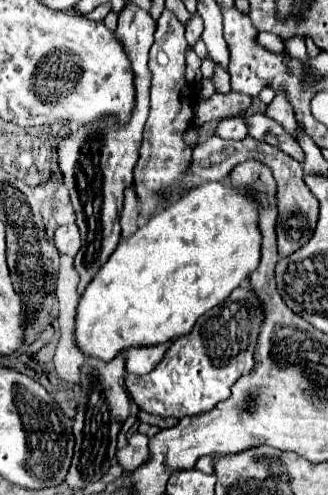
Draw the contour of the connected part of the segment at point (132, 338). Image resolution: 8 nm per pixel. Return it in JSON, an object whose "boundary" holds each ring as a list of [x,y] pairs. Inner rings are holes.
{"boundary":[[[207,182],[153,214],[129,240],[119,242],[111,258],[85,288],[75,316],[75,342],[79,350],[87,356],[111,360],[131,346],[165,344],[171,338],[189,334],[201,314],[223,302],[257,268],[261,260],[257,212],[257,200],[249,200],[241,188]]]}

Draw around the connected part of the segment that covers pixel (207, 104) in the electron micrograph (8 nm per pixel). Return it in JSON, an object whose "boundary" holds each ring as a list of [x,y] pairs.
{"boundary":[[[215,92],[208,100],[201,99],[197,103],[195,124],[205,124],[215,118],[237,116],[245,108],[249,108],[249,104],[251,104],[251,98],[245,94],[237,94],[237,92],[219,94],[219,92]]]}

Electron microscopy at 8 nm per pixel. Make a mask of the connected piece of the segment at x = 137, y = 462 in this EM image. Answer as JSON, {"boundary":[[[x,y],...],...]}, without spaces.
{"boundary":[[[133,434],[127,442],[125,448],[121,448],[117,452],[117,462],[119,466],[129,474],[133,470],[137,470],[141,464],[145,464],[149,458],[151,458],[151,452],[149,452],[149,444],[147,444],[147,436],[143,434]]]}

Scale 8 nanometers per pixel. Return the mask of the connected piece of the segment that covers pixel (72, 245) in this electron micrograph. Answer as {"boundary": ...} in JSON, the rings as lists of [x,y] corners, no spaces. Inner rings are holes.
{"boundary":[[[63,224],[55,232],[55,246],[61,254],[75,256],[77,248],[81,248],[81,236],[77,232],[77,224]]]}

